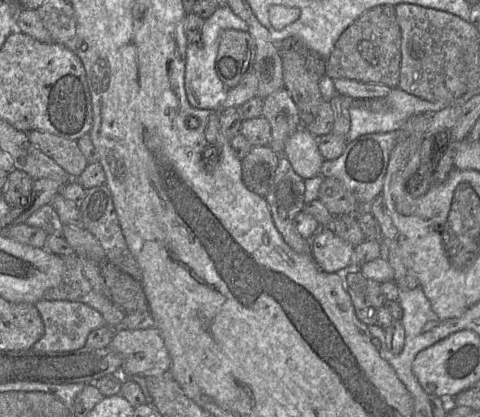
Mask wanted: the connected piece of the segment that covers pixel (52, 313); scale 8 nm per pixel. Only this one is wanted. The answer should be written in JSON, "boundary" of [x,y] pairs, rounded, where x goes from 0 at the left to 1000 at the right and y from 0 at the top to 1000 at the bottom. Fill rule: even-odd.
{"boundary":[[[85,717],[73,729],[90,777],[90,806],[65,832],[83,844],[152,842],[179,827],[185,799],[221,779],[215,758],[192,736],[169,724]]]}

